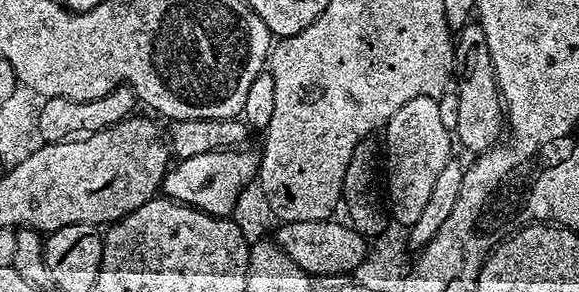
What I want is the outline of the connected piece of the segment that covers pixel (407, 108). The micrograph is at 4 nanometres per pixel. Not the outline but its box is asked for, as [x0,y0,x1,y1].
[383,96,454,228]

